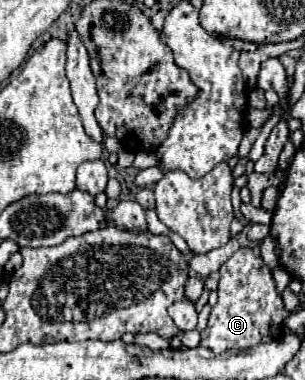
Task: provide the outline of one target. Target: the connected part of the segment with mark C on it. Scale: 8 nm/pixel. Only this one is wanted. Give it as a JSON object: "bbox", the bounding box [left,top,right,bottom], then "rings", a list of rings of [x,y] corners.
{"bbox":[201,247,289,353],"rings":[[[249,247],[239,249],[227,263],[221,265],[219,275],[219,299],[211,309],[205,331],[201,333],[201,345],[215,353],[223,353],[233,347],[245,349],[279,337],[283,319],[289,315],[289,311],[283,307],[283,299],[277,293],[271,271],[263,263],[263,259],[255,257]]]}

